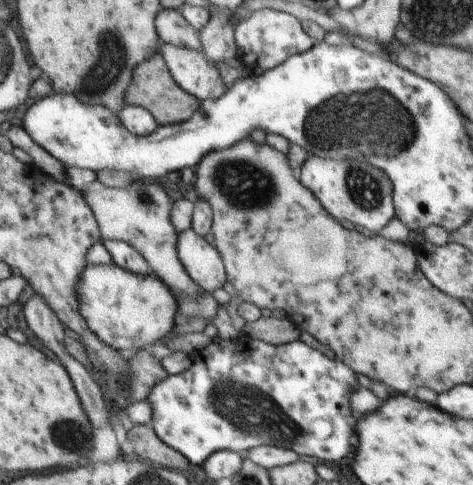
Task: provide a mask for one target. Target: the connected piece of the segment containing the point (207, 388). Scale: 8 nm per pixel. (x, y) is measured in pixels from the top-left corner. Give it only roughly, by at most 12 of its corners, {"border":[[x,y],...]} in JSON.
{"border":[[300,339],[213,340],[148,396],[201,466],[352,457],[357,374]]}

